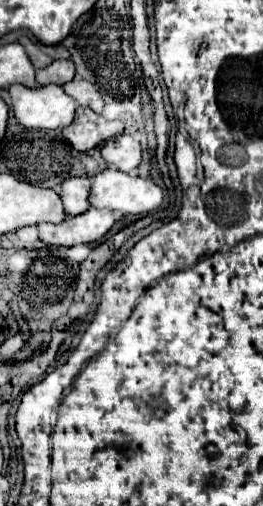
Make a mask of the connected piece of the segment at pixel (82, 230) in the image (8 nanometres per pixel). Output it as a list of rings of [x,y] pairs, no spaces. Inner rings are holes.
[[[89,208],[79,216],[67,216],[59,224],[37,226],[39,240],[51,246],[75,246],[75,244],[95,244],[99,242],[111,226],[117,222],[117,216],[111,210]]]

